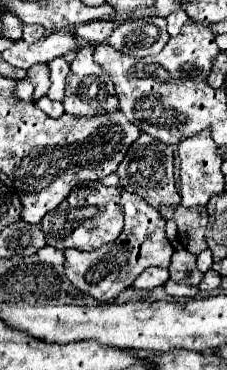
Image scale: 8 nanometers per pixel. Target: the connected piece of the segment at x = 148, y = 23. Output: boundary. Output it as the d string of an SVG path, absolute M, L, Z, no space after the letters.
M161 16L123 22L107 38L109 46L137 58L159 54L167 40L169 40L167 18Z

